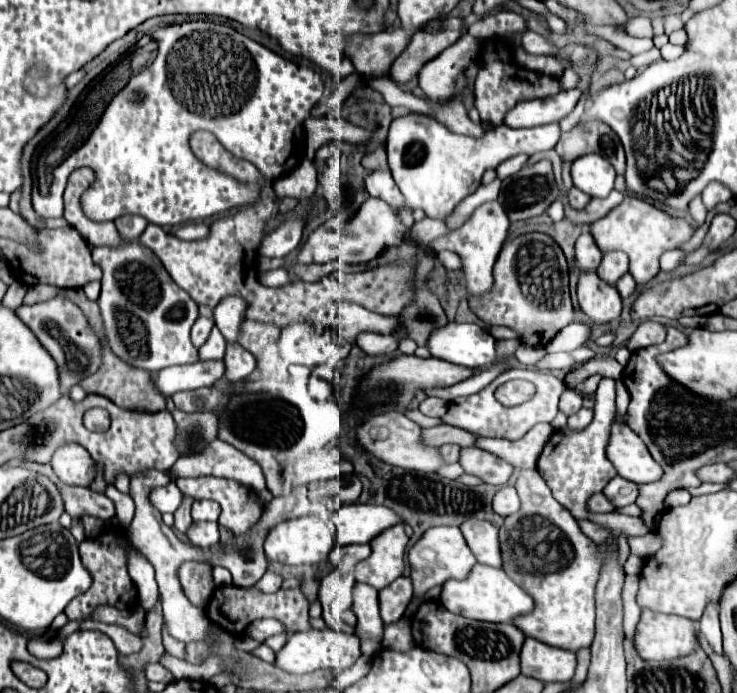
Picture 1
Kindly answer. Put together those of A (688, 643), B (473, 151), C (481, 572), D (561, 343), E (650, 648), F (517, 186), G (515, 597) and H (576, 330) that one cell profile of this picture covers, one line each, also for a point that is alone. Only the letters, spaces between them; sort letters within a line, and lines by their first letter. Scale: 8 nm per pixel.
A E
B
C G
D H
F

